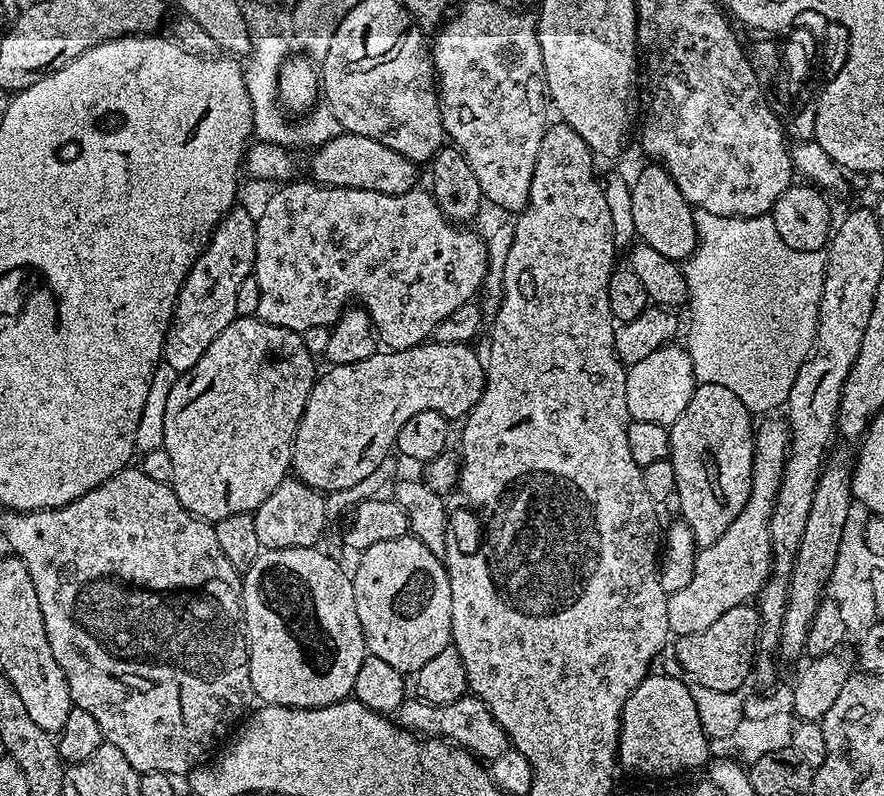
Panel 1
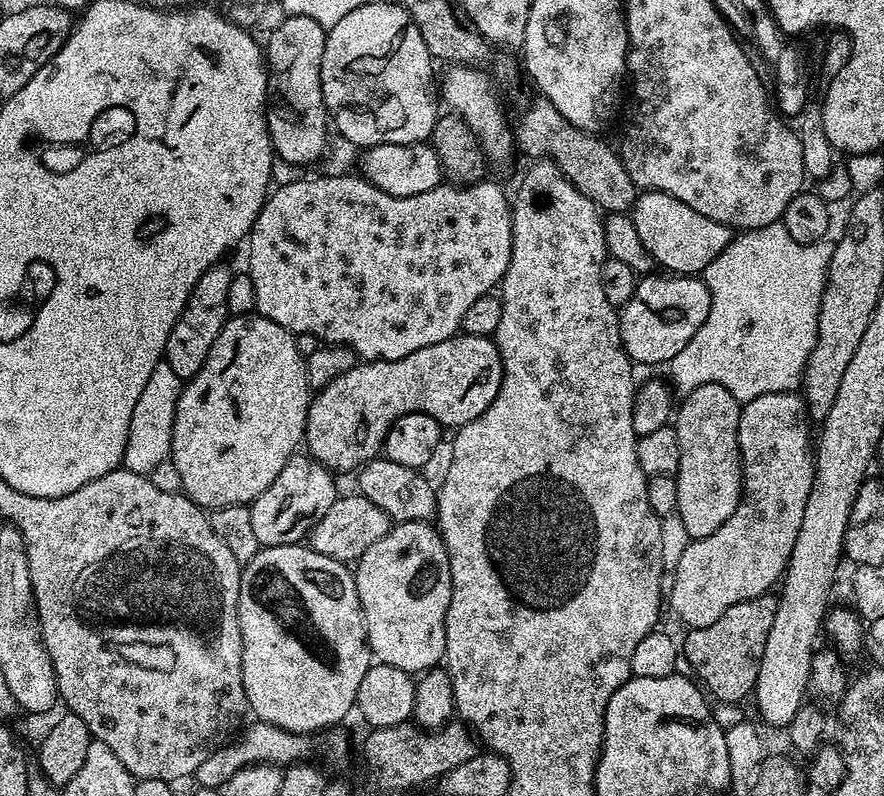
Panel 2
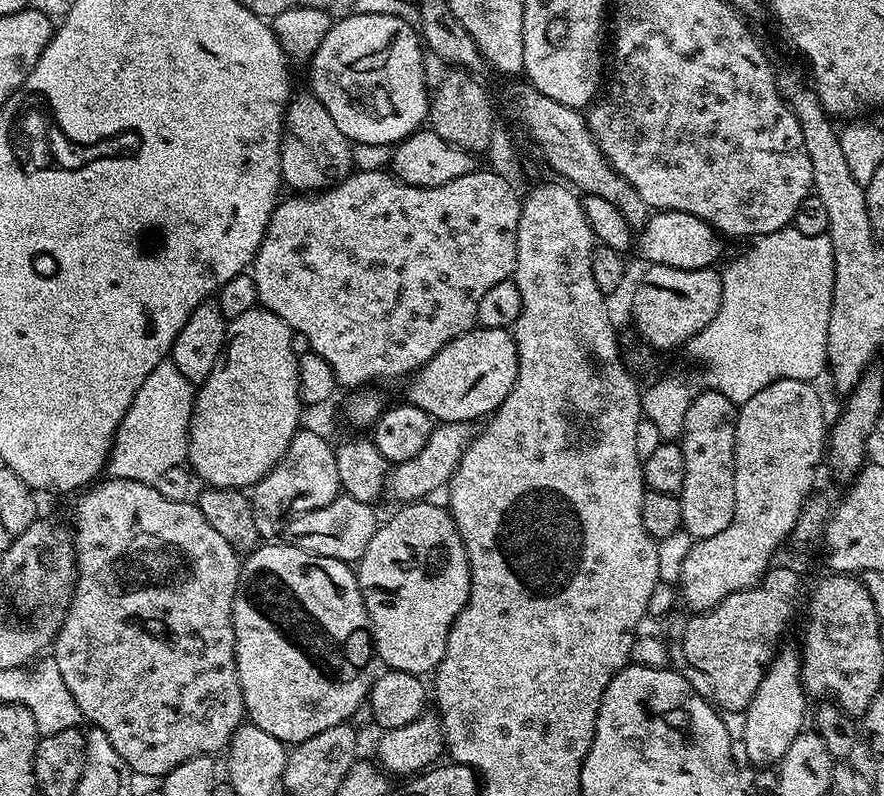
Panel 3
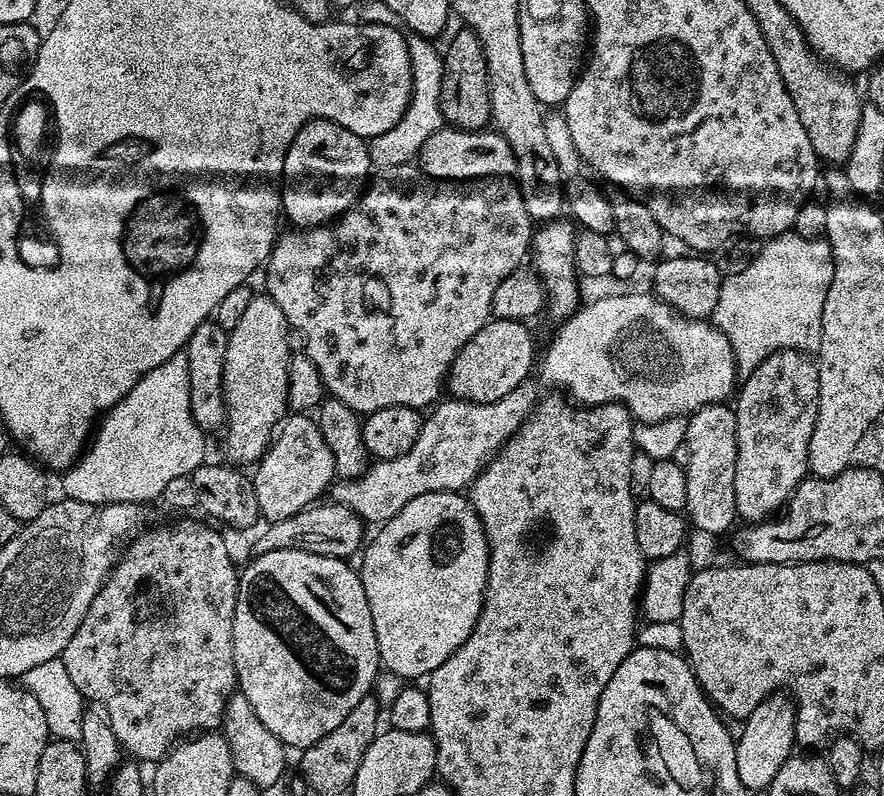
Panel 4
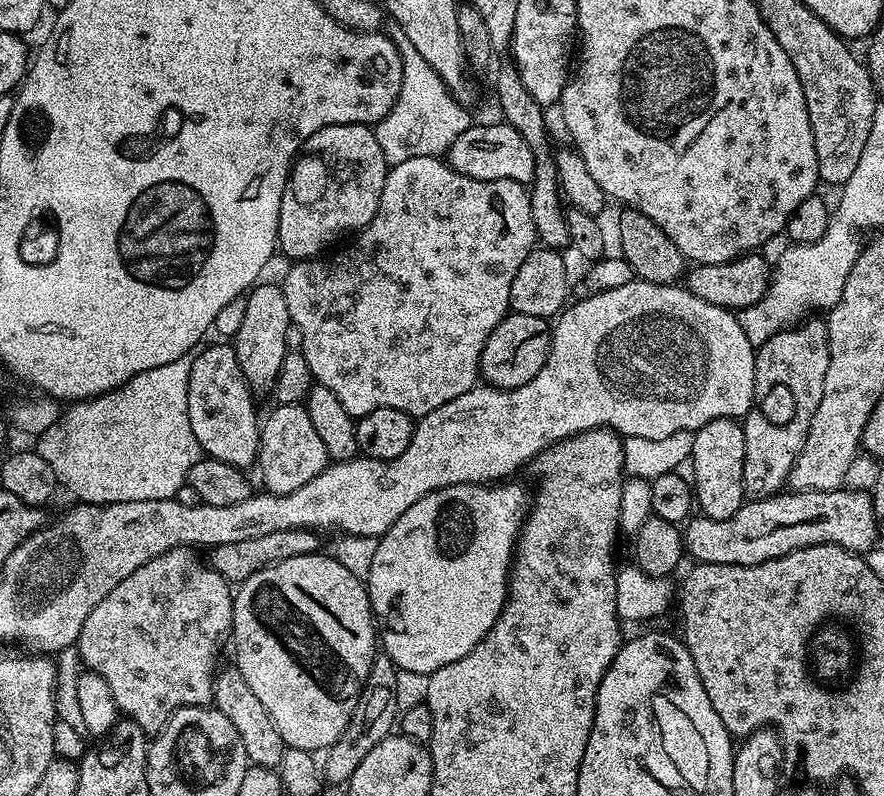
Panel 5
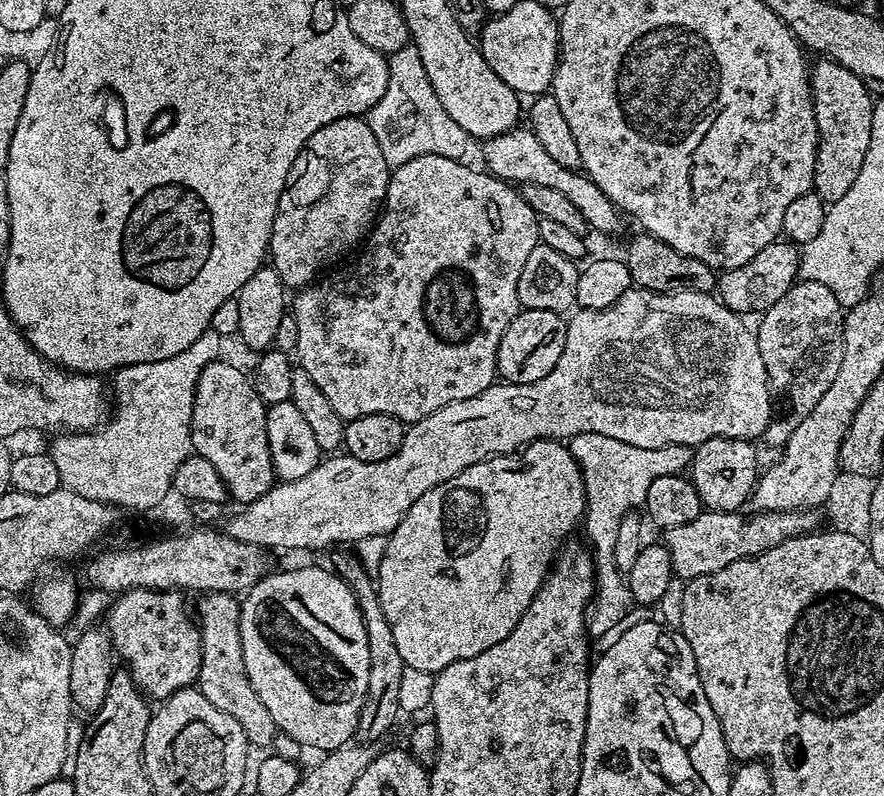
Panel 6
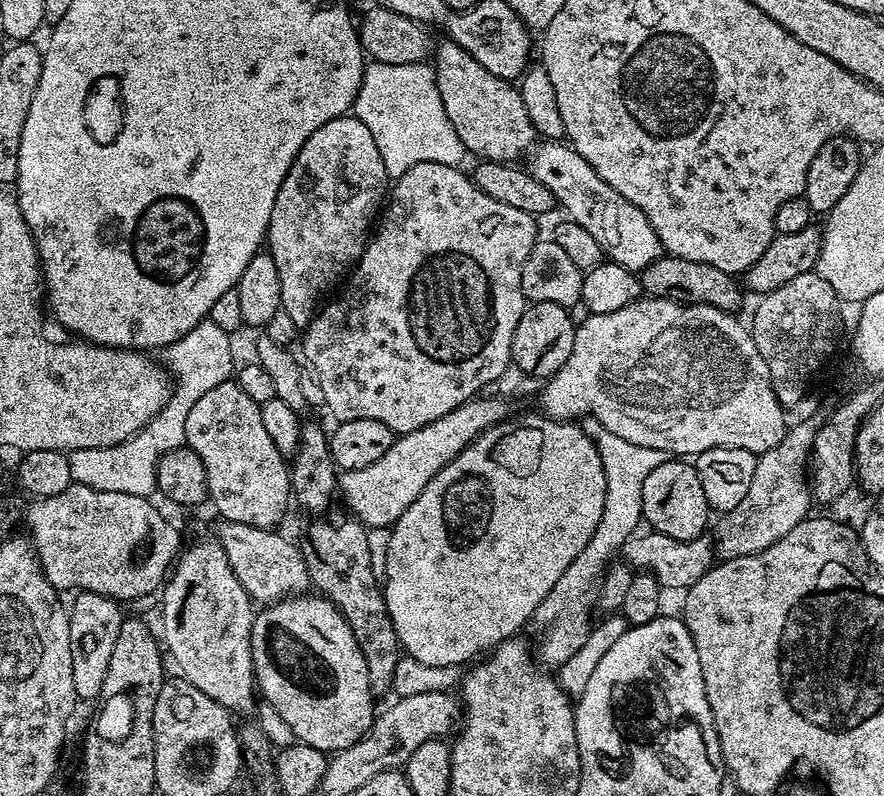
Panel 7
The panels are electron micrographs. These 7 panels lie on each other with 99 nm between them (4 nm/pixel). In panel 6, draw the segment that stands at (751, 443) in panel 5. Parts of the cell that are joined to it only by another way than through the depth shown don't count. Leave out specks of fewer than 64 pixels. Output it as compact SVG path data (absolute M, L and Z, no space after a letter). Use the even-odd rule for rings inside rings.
M801 279L793 284L774 306L770 306L759 317L760 325L755 325L754 331L758 350L762 350L762 366L766 366L768 375L768 386L777 397L780 396L788 403L789 412L779 413L778 418L774 418L768 424L762 437L763 443L766 442L775 450L783 449L784 443L794 434L794 426L818 406L822 394L830 390L830 382L834 382L834 374L838 374L838 369L842 366L842 334L844 333L845 309L841 308L838 298L827 286L822 286L822 282Z

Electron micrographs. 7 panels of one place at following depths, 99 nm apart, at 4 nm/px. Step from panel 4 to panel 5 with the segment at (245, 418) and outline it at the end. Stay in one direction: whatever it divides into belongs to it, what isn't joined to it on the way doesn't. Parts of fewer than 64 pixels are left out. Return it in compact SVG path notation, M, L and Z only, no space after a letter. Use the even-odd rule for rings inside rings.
M260 282L247 293L246 315L242 327L234 338L236 357L248 387L253 390L271 389L278 376L282 358L290 349L286 346L286 330L292 319L286 306L284 289L279 283L264 284Z

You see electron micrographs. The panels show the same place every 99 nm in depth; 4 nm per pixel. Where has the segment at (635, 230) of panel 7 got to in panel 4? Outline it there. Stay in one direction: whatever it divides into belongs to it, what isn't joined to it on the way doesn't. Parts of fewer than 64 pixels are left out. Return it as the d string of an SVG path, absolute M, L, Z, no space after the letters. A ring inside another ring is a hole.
M451 126L439 128L437 132L430 134L430 138L426 138L418 157L418 167L435 180L487 180L489 178L512 178L516 175L514 150L510 150L510 142L506 142L506 138L502 138L500 132L495 130L468 132L465 128Z

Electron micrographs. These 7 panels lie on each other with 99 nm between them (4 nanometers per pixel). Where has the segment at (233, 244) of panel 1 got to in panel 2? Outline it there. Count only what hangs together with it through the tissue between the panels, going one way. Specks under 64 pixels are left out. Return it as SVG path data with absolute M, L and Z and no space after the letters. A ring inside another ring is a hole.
M213 266L204 271L202 278L198 278L194 290L188 296L178 322L174 322L174 330L170 330L170 338L164 347L163 363L168 364L170 370L174 370L174 374L178 374L182 382L192 380L194 374L202 370L202 362L206 362L210 346L214 346L218 334L222 334L222 326L228 321L226 294L230 290L234 272L233 269L224 267Z

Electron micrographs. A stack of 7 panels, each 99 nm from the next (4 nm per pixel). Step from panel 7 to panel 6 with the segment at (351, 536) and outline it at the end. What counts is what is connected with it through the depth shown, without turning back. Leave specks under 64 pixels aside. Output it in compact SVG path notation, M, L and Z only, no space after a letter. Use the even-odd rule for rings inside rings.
M351 555L338 557L334 568L356 596L362 622L366 626L366 646L370 646L370 686L356 731L361 741L373 742L372 740L382 739L391 730L396 716L401 715L398 694L401 689L402 670L405 667L402 654L398 654L398 646L394 646L394 630L390 630L390 622L386 622L386 614L382 614L382 602L376 593L373 577L365 571L360 561Z

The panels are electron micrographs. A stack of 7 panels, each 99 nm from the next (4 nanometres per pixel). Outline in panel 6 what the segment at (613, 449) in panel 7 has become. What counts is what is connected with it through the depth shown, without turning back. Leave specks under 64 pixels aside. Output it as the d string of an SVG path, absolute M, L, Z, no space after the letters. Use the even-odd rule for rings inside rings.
M574 434L566 441L570 454L578 462L584 478L586 507L582 532L588 535L594 565L594 595L588 614L589 637L605 634L610 626L617 625L634 601L628 589L626 576L614 562L614 542L618 538L618 526L625 515L643 505L650 486L658 478L679 476L692 467L693 449L686 444L658 446L654 450L642 450L642 446L630 446L630 442L618 442L618 438L606 438L606 434Z

